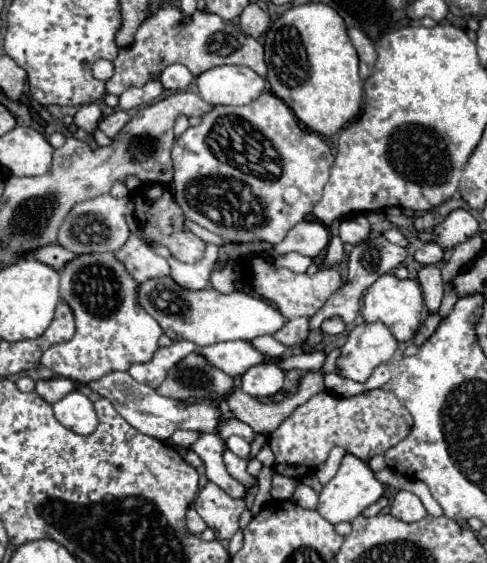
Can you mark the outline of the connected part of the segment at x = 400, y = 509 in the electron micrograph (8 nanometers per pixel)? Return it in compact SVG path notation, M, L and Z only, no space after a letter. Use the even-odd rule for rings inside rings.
M398 491L396 497L390 503L390 515L394 515L396 519L400 519L404 523L412 523L412 521L424 519L426 509L424 509L422 501L414 493Z

